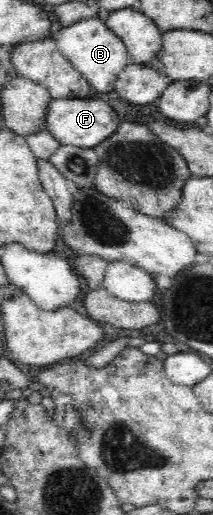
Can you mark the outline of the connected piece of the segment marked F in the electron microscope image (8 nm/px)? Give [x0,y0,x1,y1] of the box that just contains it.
[45,96,120,149]

